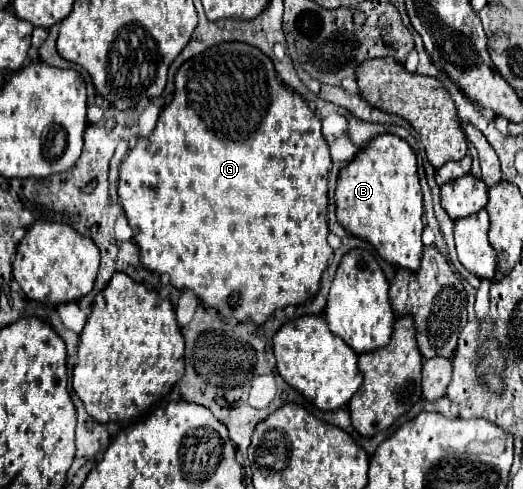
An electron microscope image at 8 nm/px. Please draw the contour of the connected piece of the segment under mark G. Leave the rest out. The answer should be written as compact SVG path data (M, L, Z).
M242 42L218 44L214 48L204 50L202 54L186 60L176 72L176 92L170 106L160 112L158 124L154 132L146 138L140 138L138 144L130 150L126 160L120 166L120 182L118 182L118 196L128 216L130 228L134 230L134 242L140 248L140 262L144 268L166 274L172 286L180 290L192 290L196 298L210 308L216 308L226 320L234 322L252 322L256 326L264 324L268 316L276 308L284 308L290 304L302 304L308 298L314 298L320 288L322 272L326 270L328 258L334 250L328 246L328 222L326 222L326 208L328 208L328 174L332 168L332 158L328 156L328 146L324 144L320 132L320 118L308 108L306 100L300 94L292 94L276 80L276 72L272 60L262 54L258 48Z

